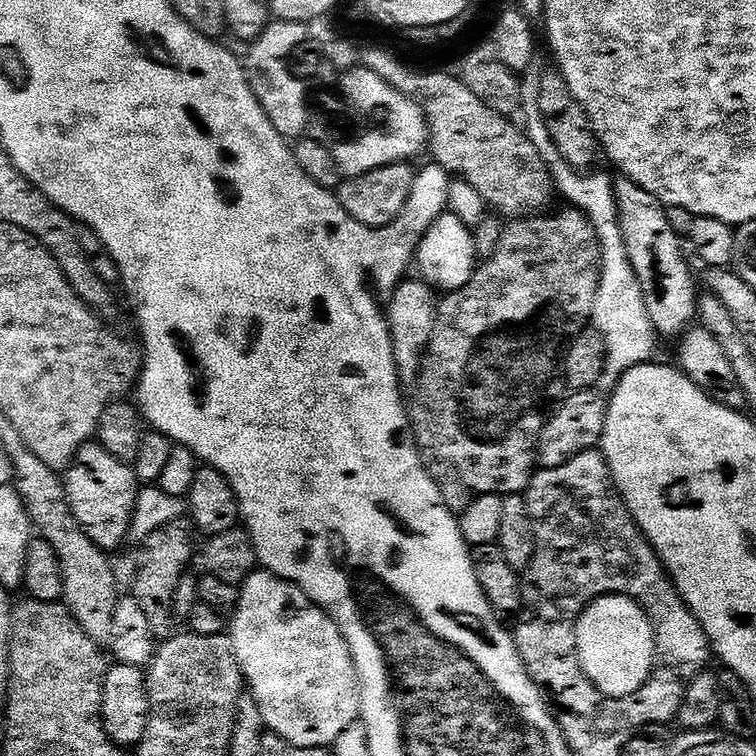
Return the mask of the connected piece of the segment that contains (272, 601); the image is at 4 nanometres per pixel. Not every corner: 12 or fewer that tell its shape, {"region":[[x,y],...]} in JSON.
{"region":[[267,570],[230,639],[275,735],[328,748],[360,720],[345,629]]}

